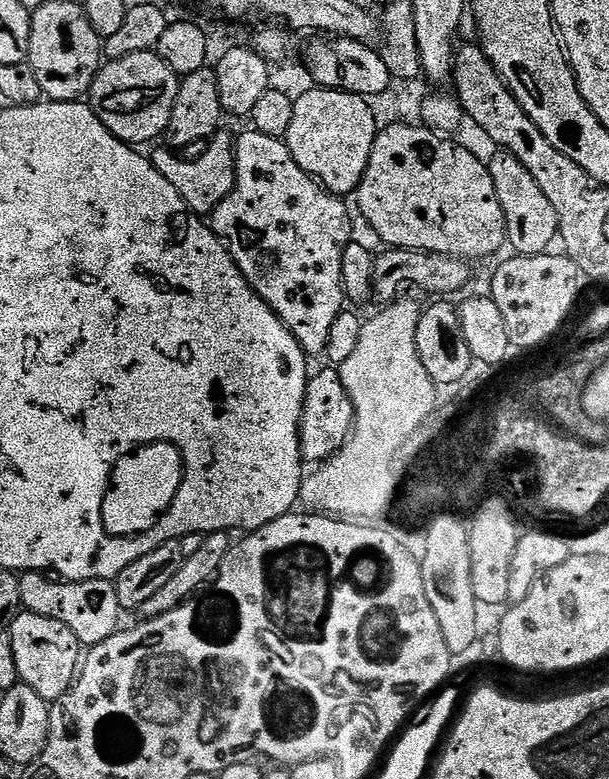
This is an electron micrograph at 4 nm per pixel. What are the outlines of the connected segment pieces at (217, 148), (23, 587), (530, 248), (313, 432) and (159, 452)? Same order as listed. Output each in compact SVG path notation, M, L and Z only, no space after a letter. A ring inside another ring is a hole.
M221 130L203 145L204 153L193 160L179 160L177 153L167 146L160 146L156 153L151 153L152 165L178 190L189 210L197 214L211 214L217 206L234 190L236 185L236 146L233 137Z
M26 572L20 576L18 594L23 611L42 614L42 618L54 618L54 622L62 622L62 626L70 626L74 638L78 638L84 646L106 642L106 638L110 638L121 627L122 609L118 602L118 590L111 580L66 580L53 578L42 572Z
M503 150L495 154L497 156L493 160L487 161L487 166L494 178L494 190L498 190L498 202L502 202L502 214L508 231L507 247L512 247L511 251L517 256L543 256L551 249L548 247L552 243L557 243L560 235L558 214L554 206L550 206L546 194L542 194L538 182L534 182L530 170L526 170L518 158Z
M324 366L320 373L308 381L304 413L300 419L300 454L309 465L327 462L339 452L348 437L353 435L356 411L350 394L342 382L339 371L332 366ZM309 460L309 461L308 461Z
M156 441L141 445L116 461L115 470L104 494L100 526L108 536L136 536L157 523L172 505L174 495L181 486L183 460L179 448L173 444Z

